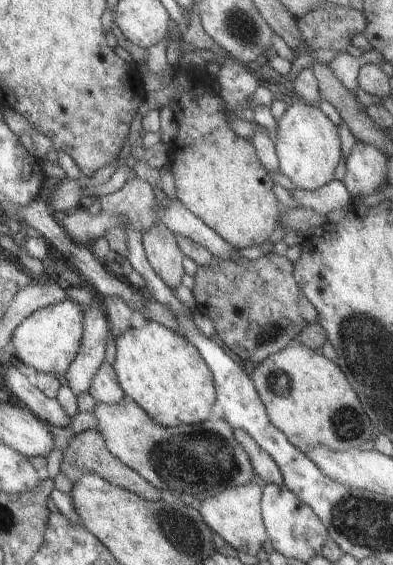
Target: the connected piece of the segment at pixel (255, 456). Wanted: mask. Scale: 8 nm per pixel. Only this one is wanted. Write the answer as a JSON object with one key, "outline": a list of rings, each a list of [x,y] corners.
{"outline":[[[234,429],[234,437],[236,441],[244,447],[246,455],[250,458],[252,469],[258,474],[258,477],[264,481],[264,483],[276,483],[276,485],[282,484],[282,472],[278,467],[274,458],[260,449],[256,445],[254,439],[250,439],[250,435],[246,435],[242,429]]]}

